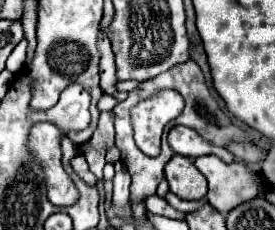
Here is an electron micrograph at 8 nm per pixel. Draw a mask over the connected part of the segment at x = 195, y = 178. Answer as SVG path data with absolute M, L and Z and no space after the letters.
M173 156L165 166L169 190L183 200L203 200L207 194L205 176L185 156Z

